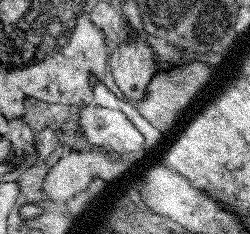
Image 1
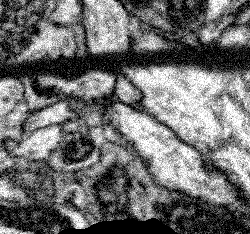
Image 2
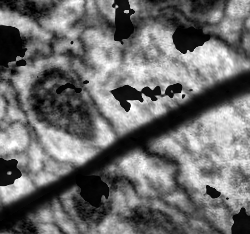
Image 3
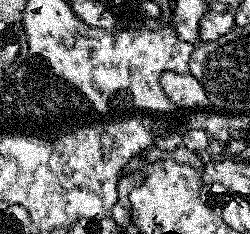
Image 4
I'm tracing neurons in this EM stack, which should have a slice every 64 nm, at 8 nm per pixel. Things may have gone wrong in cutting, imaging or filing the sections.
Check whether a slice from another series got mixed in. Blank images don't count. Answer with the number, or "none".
4

